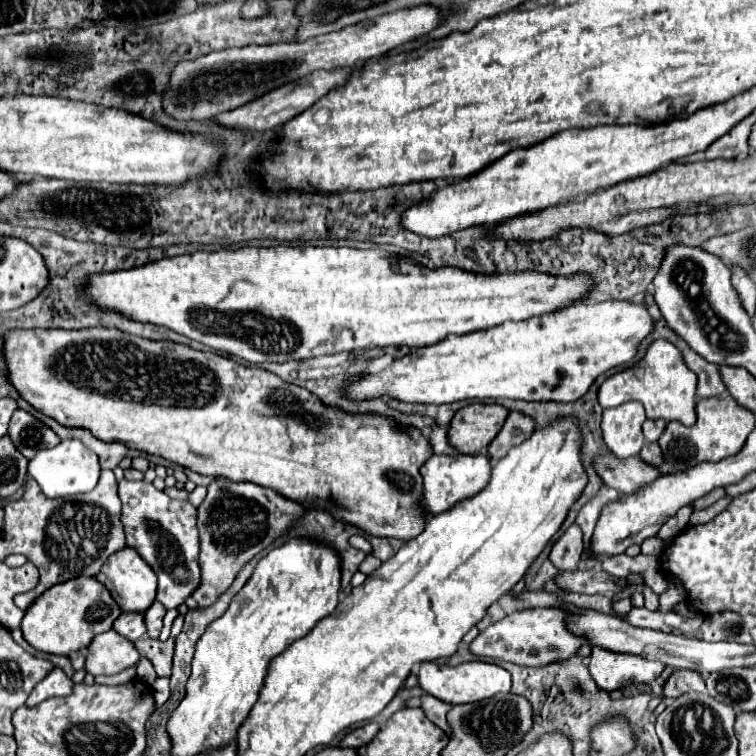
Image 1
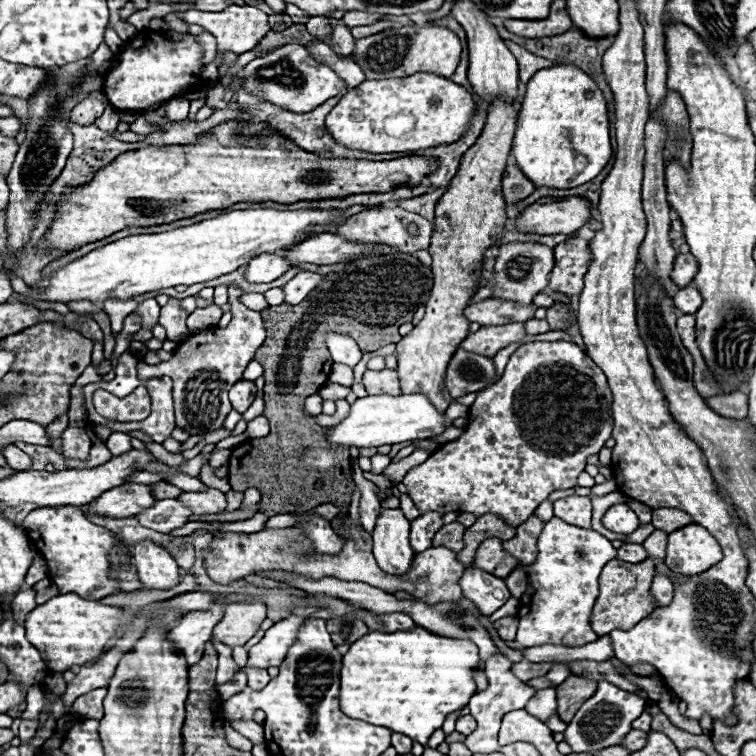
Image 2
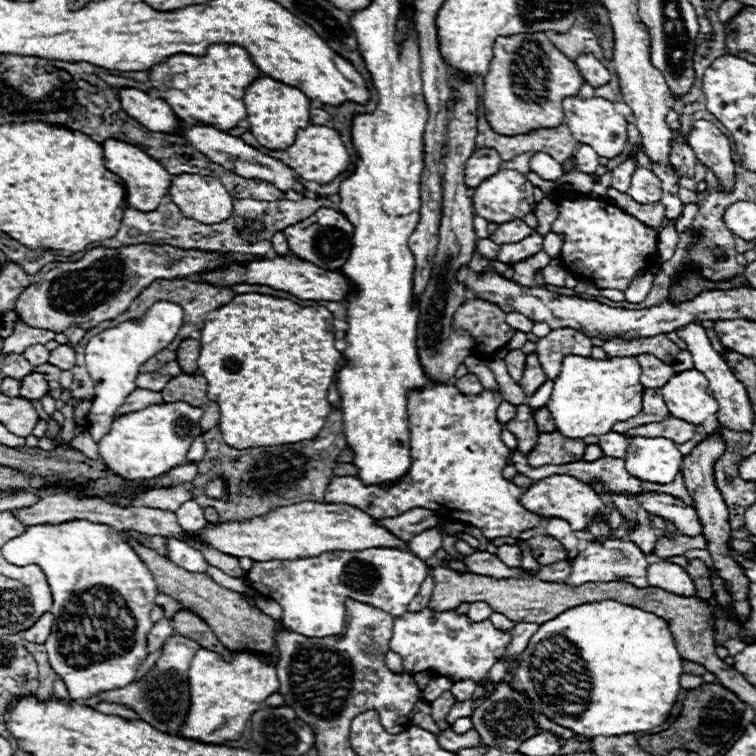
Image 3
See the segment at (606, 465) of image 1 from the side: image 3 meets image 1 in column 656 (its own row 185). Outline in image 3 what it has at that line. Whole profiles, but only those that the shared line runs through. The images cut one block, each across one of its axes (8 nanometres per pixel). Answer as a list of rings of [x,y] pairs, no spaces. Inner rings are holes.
[[[488,148],[484,152],[474,152],[466,162],[466,172],[464,172],[466,186],[474,190],[484,178],[500,170],[500,162],[502,158],[494,148]]]

